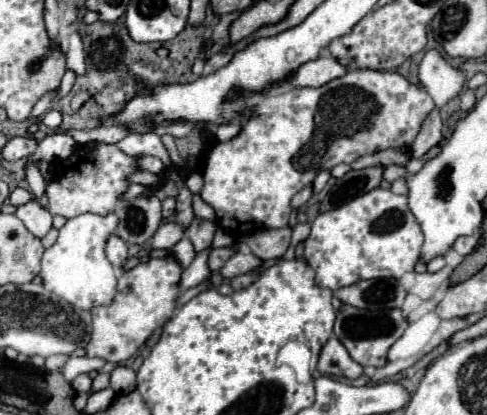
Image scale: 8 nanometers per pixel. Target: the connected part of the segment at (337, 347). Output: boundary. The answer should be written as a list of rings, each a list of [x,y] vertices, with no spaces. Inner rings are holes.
[[[331,336],[321,350],[319,372],[325,376],[331,376],[331,378],[335,378],[335,376],[359,378],[363,374],[363,366],[349,358],[349,352],[345,350],[345,346],[341,346],[341,342],[337,342],[337,336]]]

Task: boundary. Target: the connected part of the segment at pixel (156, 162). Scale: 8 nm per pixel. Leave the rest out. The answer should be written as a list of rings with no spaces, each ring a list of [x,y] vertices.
[[[145,156],[145,160],[141,160],[141,170],[149,170],[149,172],[153,172],[153,174],[163,176],[167,168],[165,168],[165,164],[163,164],[159,158],[155,158],[155,156]]]

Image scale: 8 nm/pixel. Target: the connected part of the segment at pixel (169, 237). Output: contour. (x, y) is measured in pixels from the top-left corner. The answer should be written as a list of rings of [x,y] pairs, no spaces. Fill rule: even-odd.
[[[163,222],[159,226],[159,230],[155,232],[155,236],[151,238],[151,246],[167,250],[167,248],[175,246],[183,236],[185,236],[185,228],[181,224],[177,224],[177,222]]]

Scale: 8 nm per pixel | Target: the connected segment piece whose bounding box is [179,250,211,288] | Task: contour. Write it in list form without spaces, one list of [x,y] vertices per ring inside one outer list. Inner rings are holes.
[[[209,250],[199,252],[195,256],[195,260],[191,262],[191,266],[183,270],[181,282],[179,282],[181,288],[193,288],[193,286],[199,286],[201,282],[207,280],[207,276],[211,274],[209,272],[209,266],[207,266],[207,256],[209,256]]]

